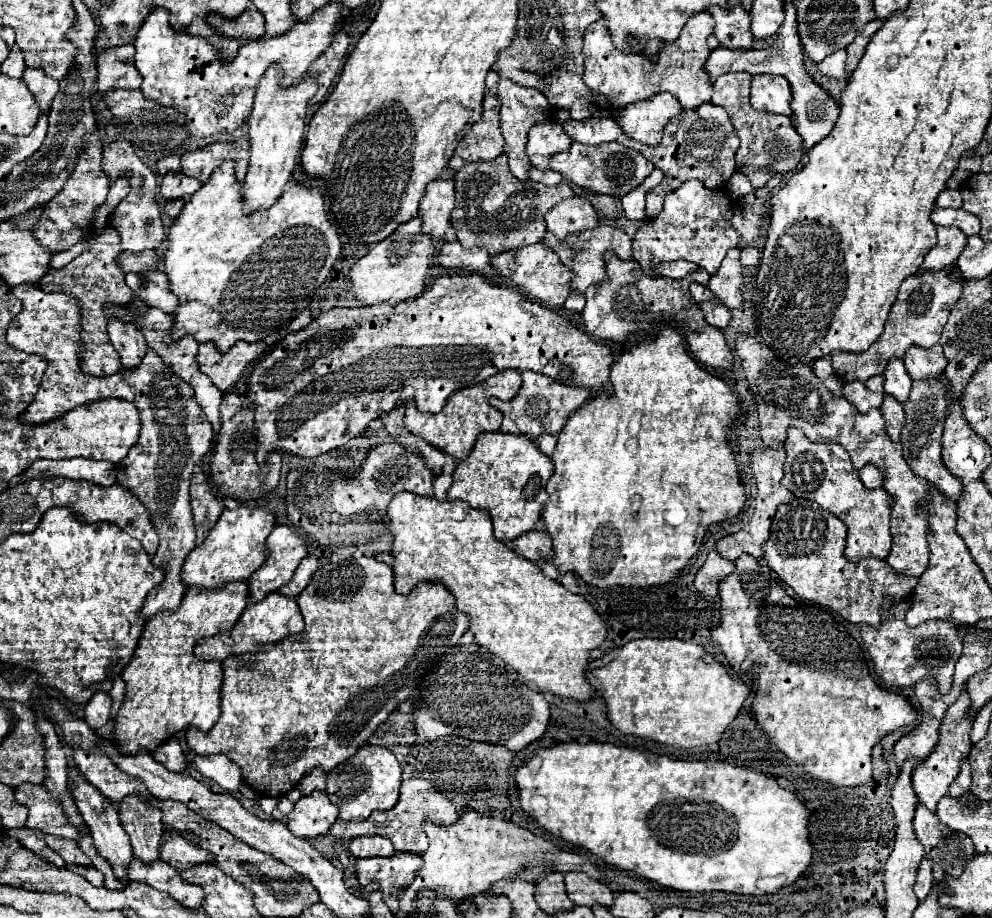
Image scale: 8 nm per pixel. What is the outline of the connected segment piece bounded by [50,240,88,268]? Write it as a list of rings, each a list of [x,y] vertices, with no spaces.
[[[84,240],[82,244],[78,242],[76,248],[72,248],[72,250],[68,250],[68,252],[58,252],[58,254],[54,254],[52,260],[50,260],[50,266],[52,266],[52,268],[62,268],[62,266],[66,266],[66,264],[72,262],[72,260],[76,258],[76,254],[80,254],[80,250],[84,250],[86,246],[88,246],[88,240]]]

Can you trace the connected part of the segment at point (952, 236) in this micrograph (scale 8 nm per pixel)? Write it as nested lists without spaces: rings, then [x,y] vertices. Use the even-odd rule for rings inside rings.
[[[938,228],[938,244],[926,254],[922,268],[918,274],[924,274],[928,270],[940,270],[948,264],[954,264],[964,250],[966,236],[958,228]]]

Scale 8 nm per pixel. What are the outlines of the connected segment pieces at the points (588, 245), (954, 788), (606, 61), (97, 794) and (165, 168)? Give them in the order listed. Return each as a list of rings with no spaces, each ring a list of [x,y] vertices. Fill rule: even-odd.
[[[596,226],[592,230],[584,230],[580,234],[572,234],[568,236],[568,240],[556,240],[556,236],[552,236],[552,232],[546,232],[542,244],[548,244],[548,248],[552,248],[556,252],[556,256],[570,268],[574,270],[574,286],[576,288],[588,288],[588,286],[598,286],[606,280],[606,272],[604,272],[604,252],[610,248],[618,258],[622,260],[630,260],[632,258],[632,238],[614,228],[614,226]]]
[[[966,759],[961,766],[961,770],[956,780],[951,784],[949,788],[949,795],[953,795],[952,797],[961,797],[962,795],[968,793],[971,780],[970,763],[968,762],[968,759]]]
[[[700,12],[692,16],[680,32],[680,38],[672,44],[666,44],[658,54],[658,62],[650,62],[650,58],[636,54],[624,54],[614,48],[612,38],[604,26],[604,18],[590,24],[584,34],[584,82],[594,92],[606,94],[610,106],[614,109],[624,108],[626,104],[648,100],[658,92],[670,92],[682,104],[682,108],[698,108],[704,102],[710,102],[712,96],[712,80],[708,78],[704,64],[710,56],[710,48],[706,44],[708,34],[714,30],[714,18],[708,12]]]
[[[68,766],[68,784],[72,786],[72,798],[76,800],[76,806],[78,806],[84,822],[88,824],[88,828],[92,832],[92,838],[94,838],[94,844],[96,844],[100,856],[104,856],[106,860],[110,860],[116,878],[122,884],[128,884],[126,868],[128,868],[128,862],[132,860],[134,854],[132,854],[132,846],[130,846],[128,834],[124,832],[124,828],[122,828],[120,820],[118,820],[116,808],[112,806],[112,802],[106,796],[102,796],[102,792],[98,788],[94,788],[92,784],[88,784],[88,780],[78,770],[74,770],[70,766]]]
[[[166,154],[158,160],[158,174],[164,176],[168,172],[178,172],[180,170],[180,156],[178,154]]]

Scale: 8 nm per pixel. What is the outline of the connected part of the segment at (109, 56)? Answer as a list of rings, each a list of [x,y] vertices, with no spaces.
[[[118,46],[106,50],[98,58],[98,92],[108,92],[112,88],[138,88],[142,76],[134,68],[134,46]]]

